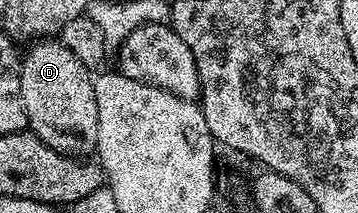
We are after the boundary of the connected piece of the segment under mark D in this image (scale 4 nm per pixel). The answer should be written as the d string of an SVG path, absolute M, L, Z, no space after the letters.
M39 40L21 58L21 100L27 113L27 126L49 148L58 154L69 154L82 159L95 149L97 140L97 100L92 71L81 64L67 46L58 40Z

